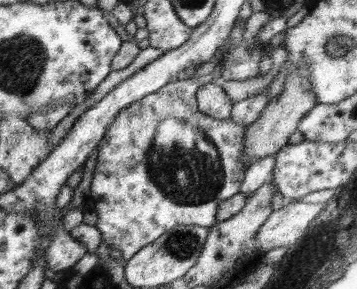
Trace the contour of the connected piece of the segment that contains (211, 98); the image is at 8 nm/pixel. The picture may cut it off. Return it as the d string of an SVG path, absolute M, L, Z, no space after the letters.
M220 82L203 84L197 92L197 107L202 114L224 120L231 118L232 100Z

